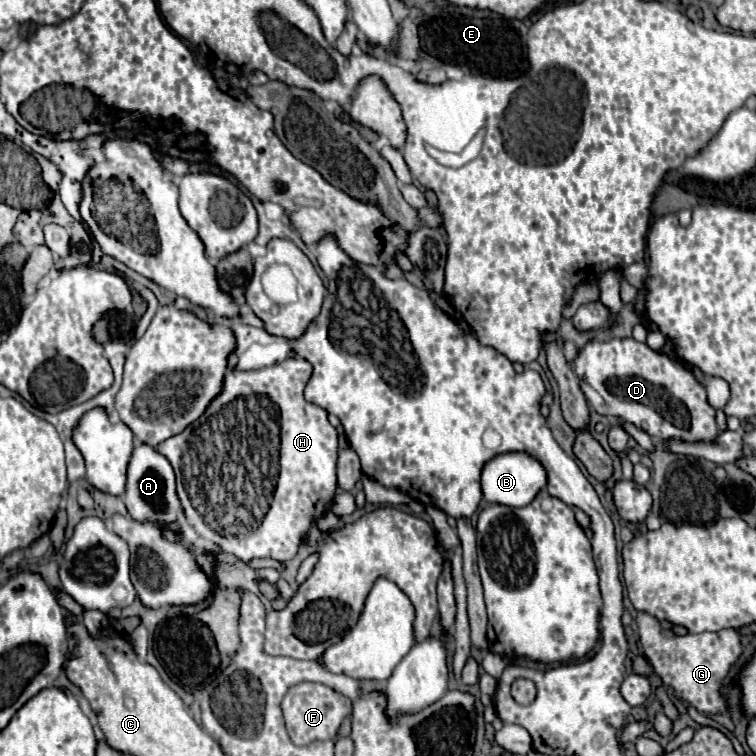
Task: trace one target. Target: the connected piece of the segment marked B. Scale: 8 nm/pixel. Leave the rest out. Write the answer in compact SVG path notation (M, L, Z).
M524 452L498 454L492 460L488 460L482 468L482 494L484 500L492 504L508 504L508 506L530 504L544 484L546 484L546 470L536 458Z

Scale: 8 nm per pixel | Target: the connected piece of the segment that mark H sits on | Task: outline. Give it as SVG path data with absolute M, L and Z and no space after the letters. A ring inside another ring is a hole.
M296 356L254 372L228 370L222 384L222 392L208 404L206 412L196 422L186 426L182 432L160 442L156 448L162 456L168 458L168 462L174 468L176 494L180 498L184 516L188 524L194 528L194 532L200 538L218 544L222 552L234 554L242 562L250 562L254 558L274 558L280 562L292 560L298 552L304 532L324 512L330 510L330 502L338 486L336 484L338 434L334 426L328 422L328 412L304 400L304 386L310 380L310 374L312 374L312 364ZM250 394L260 394L260 396L236 406L234 400L238 396L246 398ZM278 446L280 446L280 460L278 460L280 474L276 482ZM256 516L264 516L264 520L252 532L248 532L248 536L234 536L234 532L222 532L222 526L246 526L246 520L258 520Z

